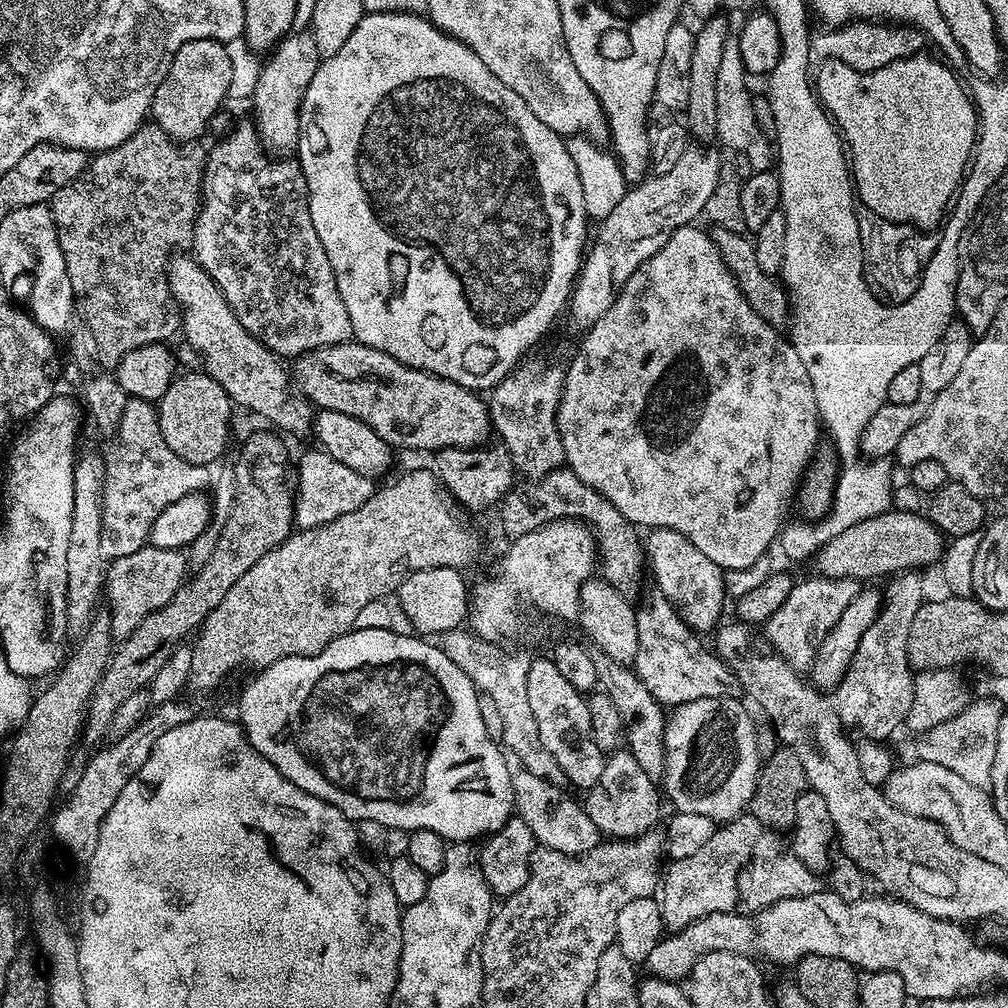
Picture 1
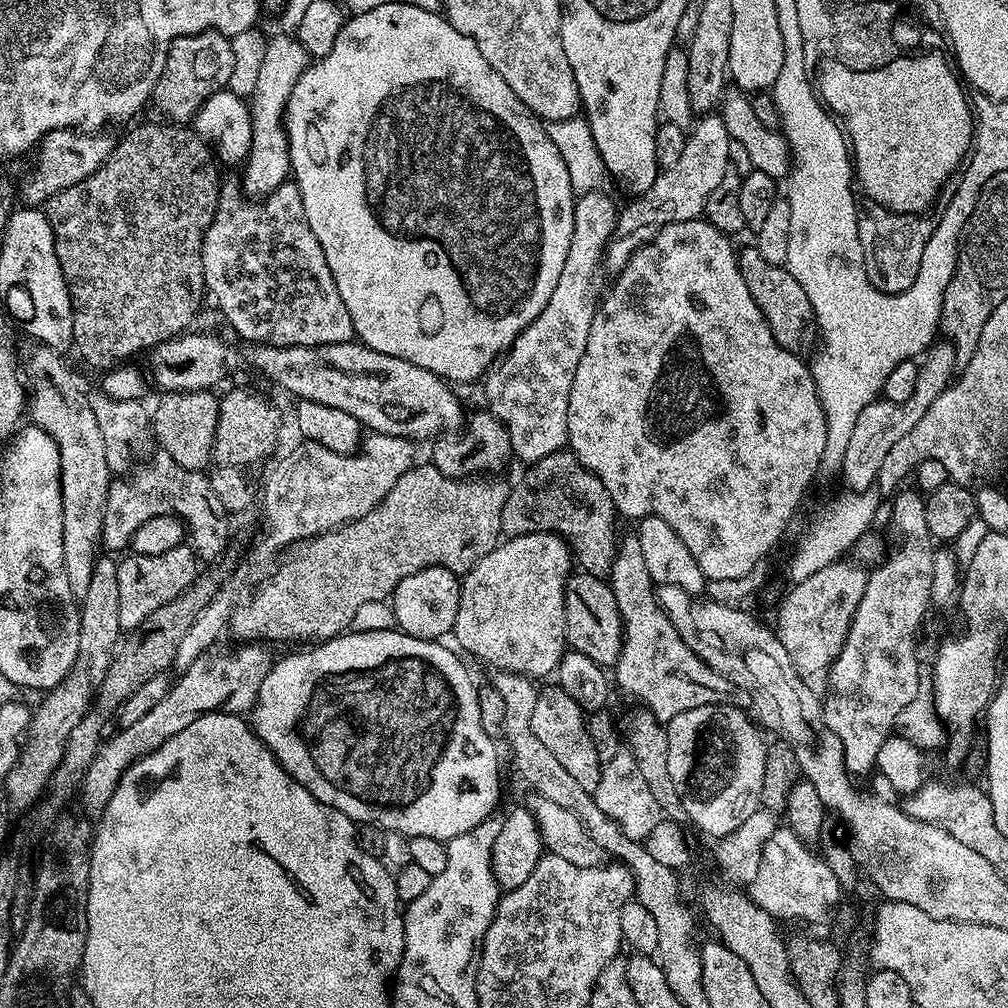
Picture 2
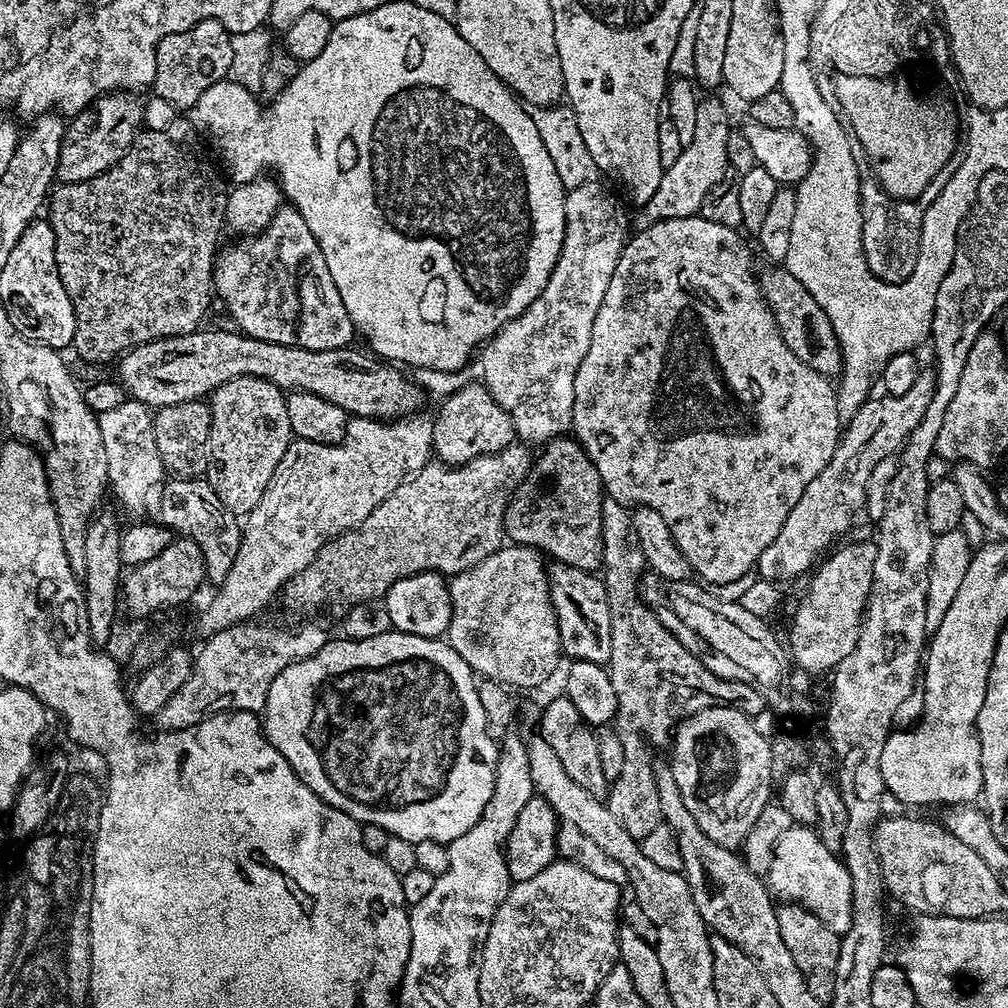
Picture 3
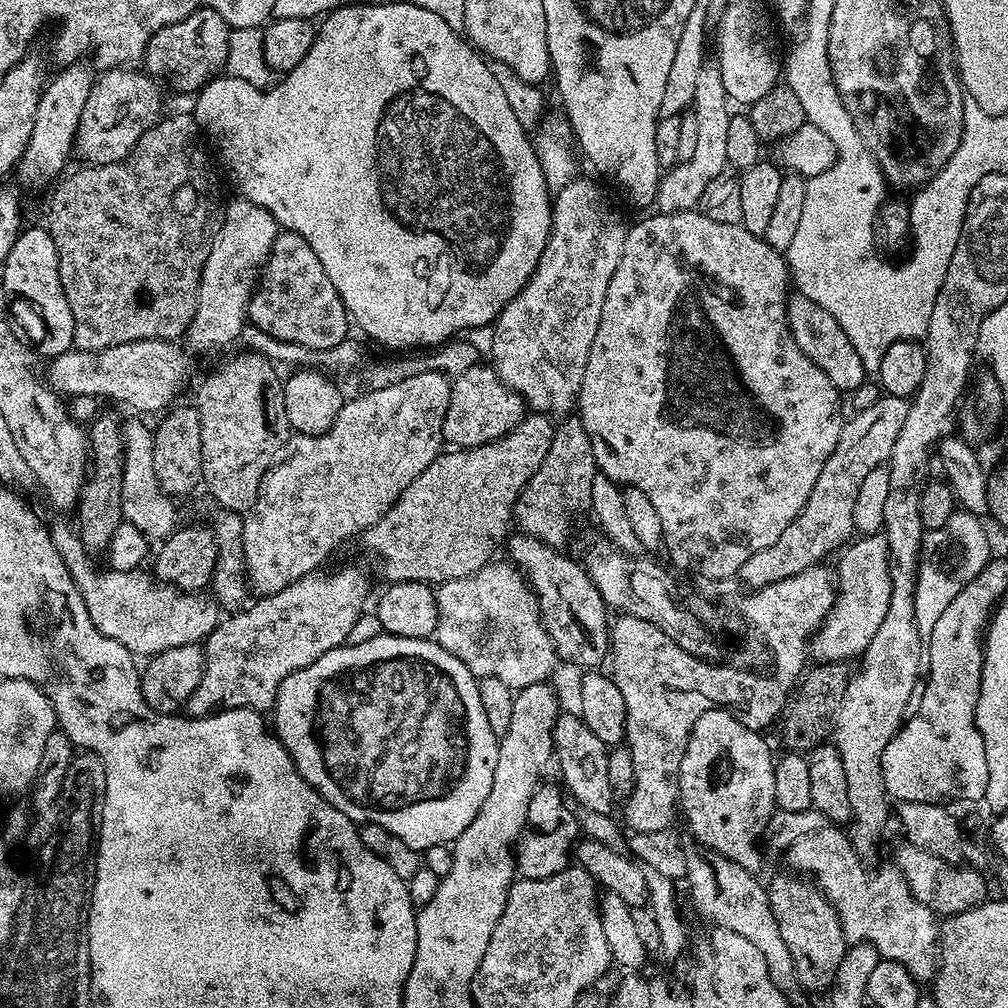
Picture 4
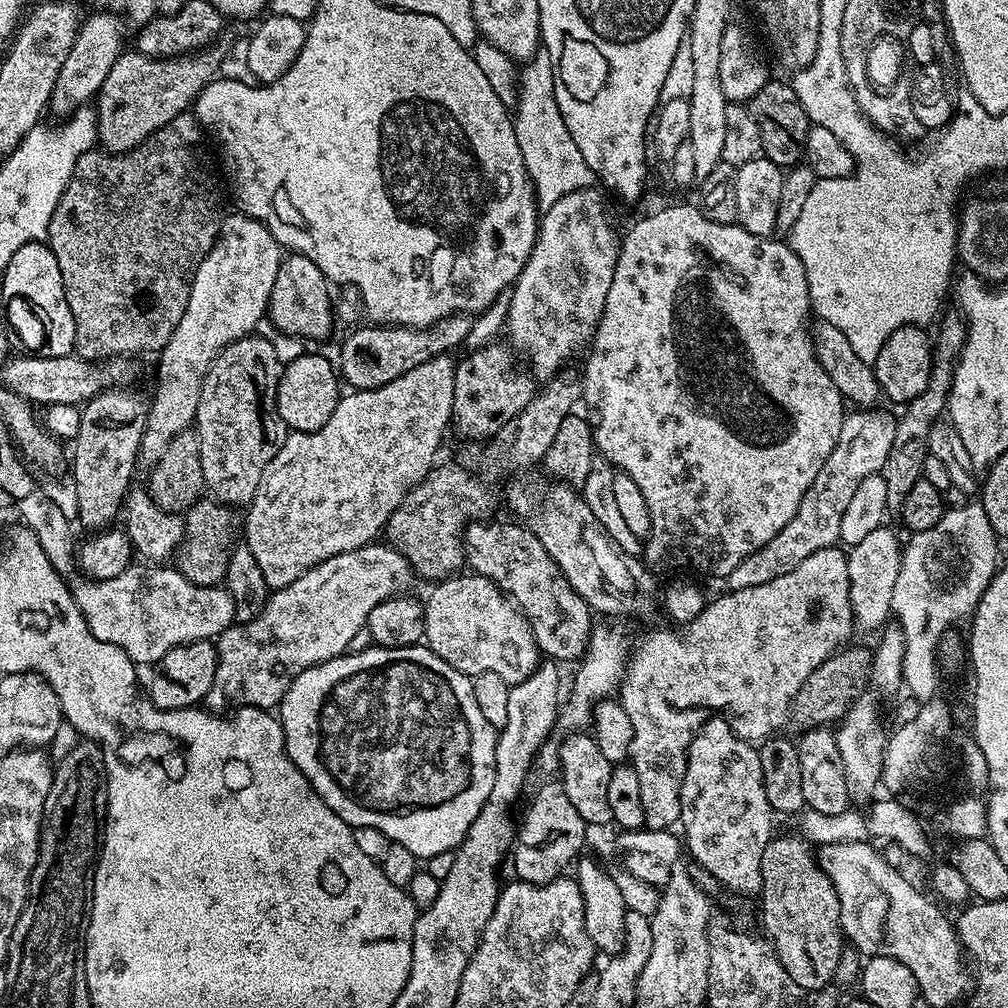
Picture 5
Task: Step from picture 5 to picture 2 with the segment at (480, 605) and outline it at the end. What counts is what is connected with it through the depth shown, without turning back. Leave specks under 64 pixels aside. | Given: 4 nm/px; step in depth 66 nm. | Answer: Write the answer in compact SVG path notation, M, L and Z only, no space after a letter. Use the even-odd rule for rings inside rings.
M527 532L524 536L514 536L497 544L486 558L463 573L460 580L458 618L452 627L457 642L496 672L513 672L529 678L551 677L566 651L564 585L573 568L574 557L564 543L563 535L554 532Z

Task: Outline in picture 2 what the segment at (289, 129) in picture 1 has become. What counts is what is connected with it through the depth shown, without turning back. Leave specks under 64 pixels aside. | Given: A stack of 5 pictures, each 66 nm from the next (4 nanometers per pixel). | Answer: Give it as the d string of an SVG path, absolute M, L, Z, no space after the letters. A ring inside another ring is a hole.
M275 34L267 37L265 54L262 55L262 63L259 64L258 79L255 82L254 92L247 101L248 116L252 119L252 148L248 152L248 158L243 165L244 180L242 179L242 191L248 198L263 198L269 196L279 184L289 179L292 163L288 153L288 133L284 130L284 111L290 102L290 94L294 94L294 86L298 86L298 78L310 67L310 57L306 49L300 45L300 41L292 34Z

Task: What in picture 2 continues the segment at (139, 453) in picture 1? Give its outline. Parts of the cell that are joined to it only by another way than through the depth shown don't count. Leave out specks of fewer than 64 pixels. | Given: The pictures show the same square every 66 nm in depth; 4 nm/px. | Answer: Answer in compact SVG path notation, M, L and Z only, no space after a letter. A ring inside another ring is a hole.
M157 454L145 468L138 468L127 478L113 479L108 485L106 514L100 538L103 547L112 554L120 551L123 553L131 545L134 530L138 530L142 522L150 522L150 518L162 515L162 506L156 504L156 496L188 496L188 492L192 492L192 496L204 496L200 488L208 488L210 485L200 480L203 471L178 466L169 456L163 454Z

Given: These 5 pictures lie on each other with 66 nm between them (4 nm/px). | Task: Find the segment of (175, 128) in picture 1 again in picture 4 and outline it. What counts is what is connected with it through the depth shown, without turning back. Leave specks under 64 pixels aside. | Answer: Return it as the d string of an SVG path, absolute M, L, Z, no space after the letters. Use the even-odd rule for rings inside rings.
M200 8L194 14L182 18L182 22L162 26L162 30L150 38L144 51L143 67L152 74L161 72L178 91L195 94L225 71L229 31L222 14L209 8Z

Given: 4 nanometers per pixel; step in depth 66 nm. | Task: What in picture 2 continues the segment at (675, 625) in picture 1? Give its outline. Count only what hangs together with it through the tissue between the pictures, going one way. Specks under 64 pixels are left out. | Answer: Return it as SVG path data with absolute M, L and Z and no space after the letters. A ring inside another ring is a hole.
M639 535L619 537L616 557L612 560L610 583L614 590L614 602L618 602L618 614L622 618L624 627L624 645L618 662L614 665L616 688L618 686L626 695L633 696L637 705L647 708L661 722L673 720L678 714L686 710L694 710L698 706L729 704L735 708L747 709L751 705L750 694L742 690L742 686L722 678L722 674L718 674L702 658L698 658L694 650L690 650L690 646L682 640L678 630L674 628L674 622L670 622L667 614L660 609L654 581L650 578L650 570L646 570L646 558L642 558L642 542Z

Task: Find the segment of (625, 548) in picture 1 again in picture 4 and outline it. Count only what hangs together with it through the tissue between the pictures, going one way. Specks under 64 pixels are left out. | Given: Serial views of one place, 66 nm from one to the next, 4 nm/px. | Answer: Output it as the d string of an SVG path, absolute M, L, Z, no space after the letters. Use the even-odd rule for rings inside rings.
M572 414L561 419L555 425L550 442L550 450L546 450L546 458L542 458L542 466L534 470L528 484L520 491L514 509L514 524L523 535L533 536L560 550L565 546L568 535L572 532L572 516L580 516L590 509L590 490L594 486L594 478L598 475L596 459L590 446L590 438L582 426L579 415Z

